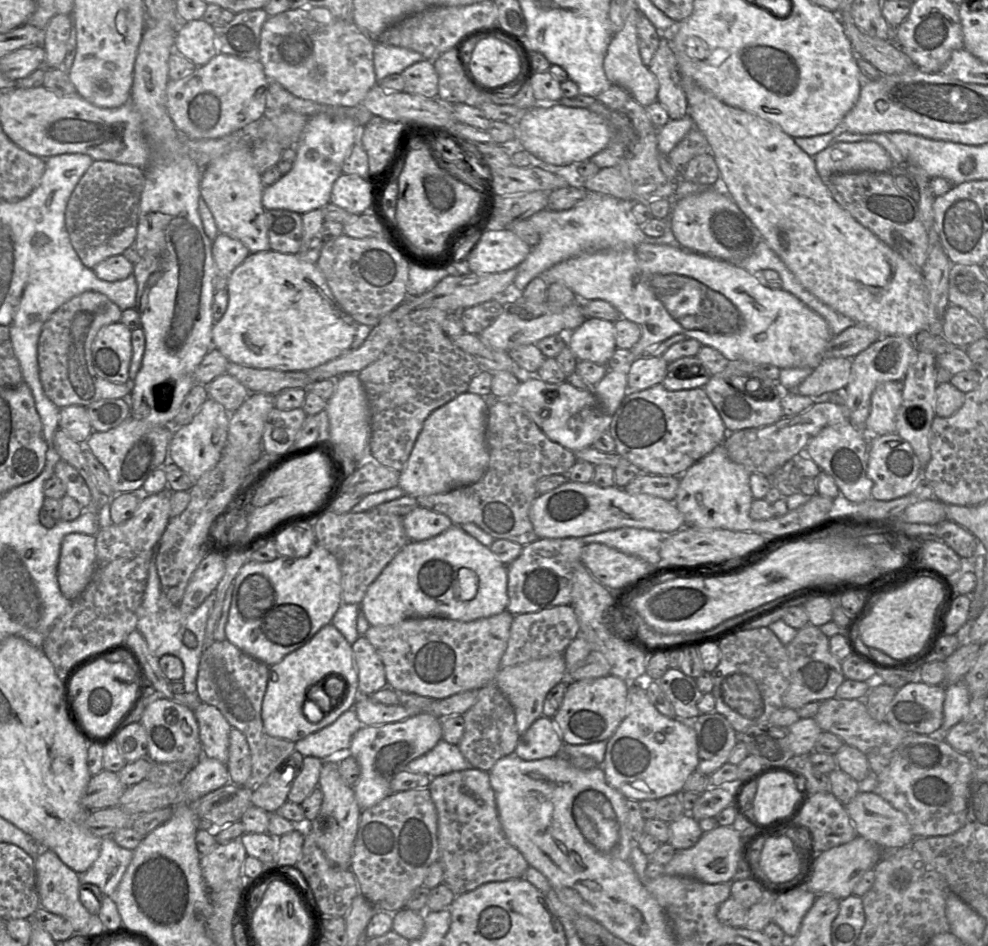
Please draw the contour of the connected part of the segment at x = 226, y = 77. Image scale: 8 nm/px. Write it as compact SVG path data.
M218 53L207 64L181 80L170 80L167 85L167 108L179 133L190 139L217 139L229 135L260 119L267 109L270 79L258 60Z

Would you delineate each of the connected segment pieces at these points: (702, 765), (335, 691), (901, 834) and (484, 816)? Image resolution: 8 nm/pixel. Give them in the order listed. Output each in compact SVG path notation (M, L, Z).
M700 714L692 722L698 746L697 770L711 775L728 759L738 742L738 733L722 714Z
M332 624L323 626L307 643L269 666L266 691L261 705L264 731L293 743L333 723L341 714L353 708L360 695L358 672L351 644Z
M859 792L847 805L859 836L882 849L911 845L914 836L906 815L875 792Z
M476 768L451 772L431 778L428 788L438 813L438 843L440 850L438 861L441 862L444 870L443 883L456 896L475 890L486 883L524 878L530 865L506 838L499 819L489 772Z

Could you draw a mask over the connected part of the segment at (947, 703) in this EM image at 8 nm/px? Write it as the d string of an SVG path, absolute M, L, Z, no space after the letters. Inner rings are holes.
M963 681L945 686L945 700L943 705L943 723L931 738L945 740L948 730L962 721L968 712L971 695Z

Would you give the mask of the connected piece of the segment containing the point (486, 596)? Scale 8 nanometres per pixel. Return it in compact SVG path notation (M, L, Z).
M453 525L435 537L408 542L369 585L359 607L370 626L427 616L469 622L507 610L507 583L507 565L461 526Z

